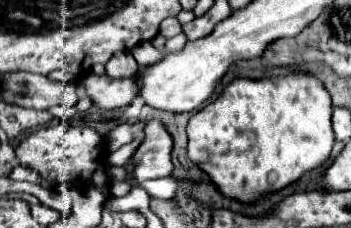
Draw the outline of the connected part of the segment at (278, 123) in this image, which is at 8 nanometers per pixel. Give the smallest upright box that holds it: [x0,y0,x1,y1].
[186,72,334,202]

